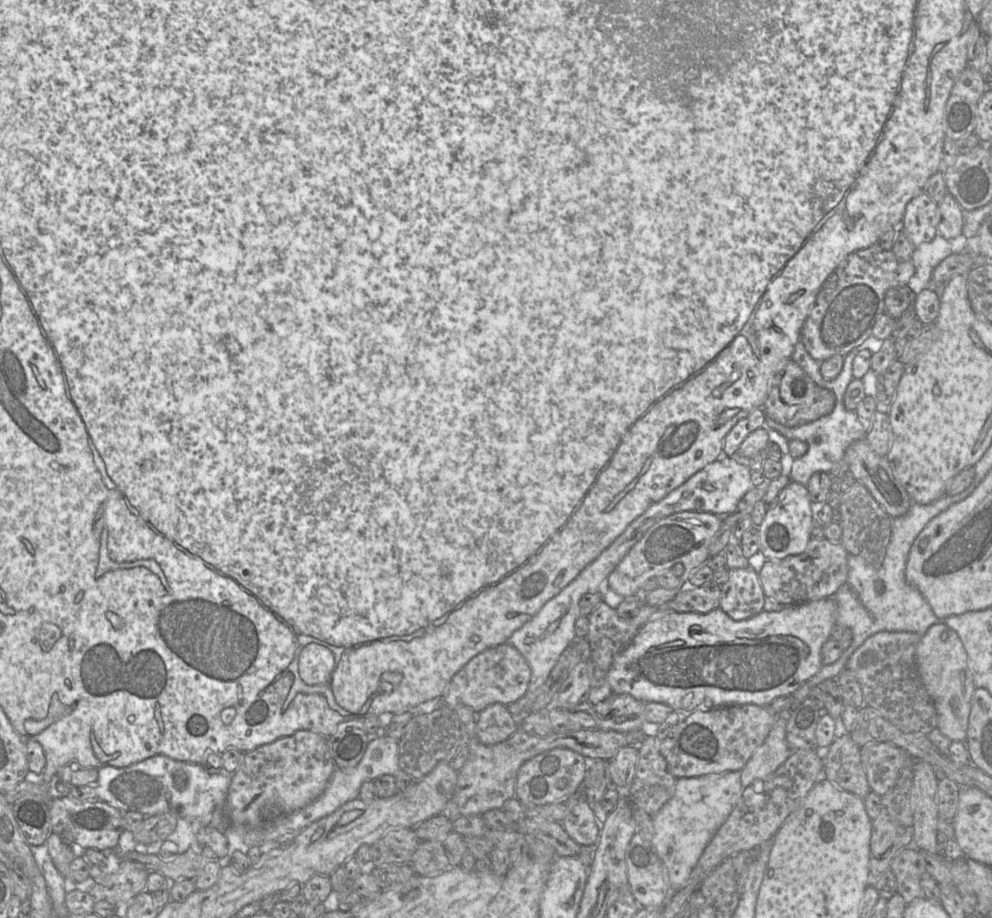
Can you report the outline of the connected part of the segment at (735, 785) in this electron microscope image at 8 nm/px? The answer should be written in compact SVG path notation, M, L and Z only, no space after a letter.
M739 770L676 780L672 797L652 817L652 849L667 869L670 895L687 883L706 846L741 798L743 789Z

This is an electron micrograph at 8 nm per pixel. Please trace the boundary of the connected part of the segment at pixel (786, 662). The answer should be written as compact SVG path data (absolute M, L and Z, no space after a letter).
M833 597L799 603L784 607L780 611L764 611L740 621L735 621L720 607L708 613L697 612L670 612L644 624L635 635L632 642L621 651L613 660L610 669L603 675L614 694L627 694L644 703L658 702L668 705L673 711L690 714L697 710L706 710L731 705L755 704L768 706L777 697L791 695L807 680L814 676L823 666L821 649L823 644L830 639L831 631L836 625L837 605Z

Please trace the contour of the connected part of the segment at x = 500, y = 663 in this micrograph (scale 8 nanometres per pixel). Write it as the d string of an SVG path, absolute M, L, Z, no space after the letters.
M505 643L478 654L464 665L449 682L441 697L441 706L454 710L465 705L475 713L495 703L509 706L524 696L530 677L531 670L525 658L515 647Z

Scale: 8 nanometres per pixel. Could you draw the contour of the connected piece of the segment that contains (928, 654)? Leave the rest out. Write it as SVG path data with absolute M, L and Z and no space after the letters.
M939 621L921 637L915 656L920 680L936 710L937 729L952 742L966 742L976 687L968 665L967 653L958 635L943 621Z

